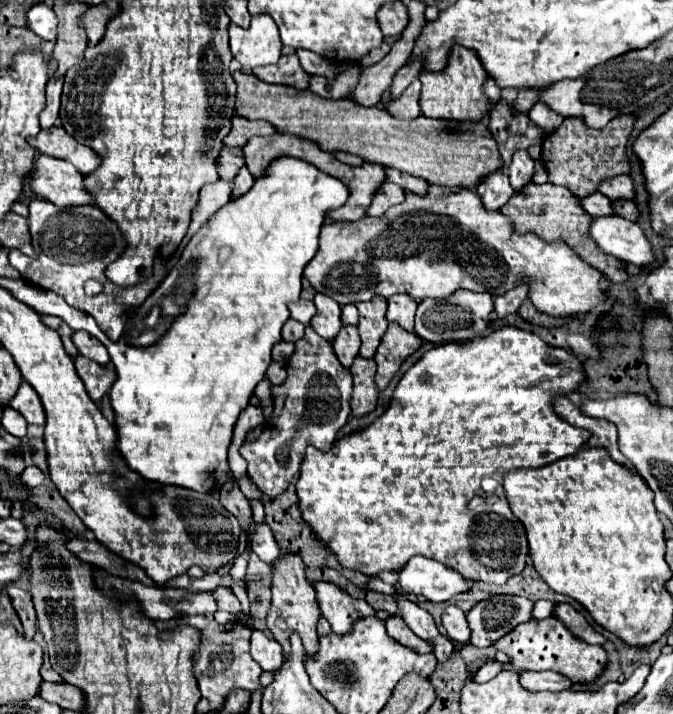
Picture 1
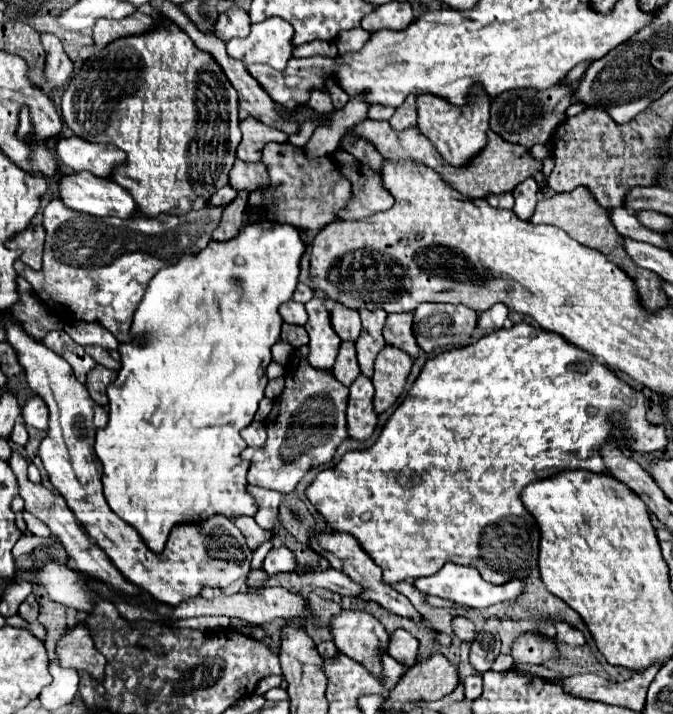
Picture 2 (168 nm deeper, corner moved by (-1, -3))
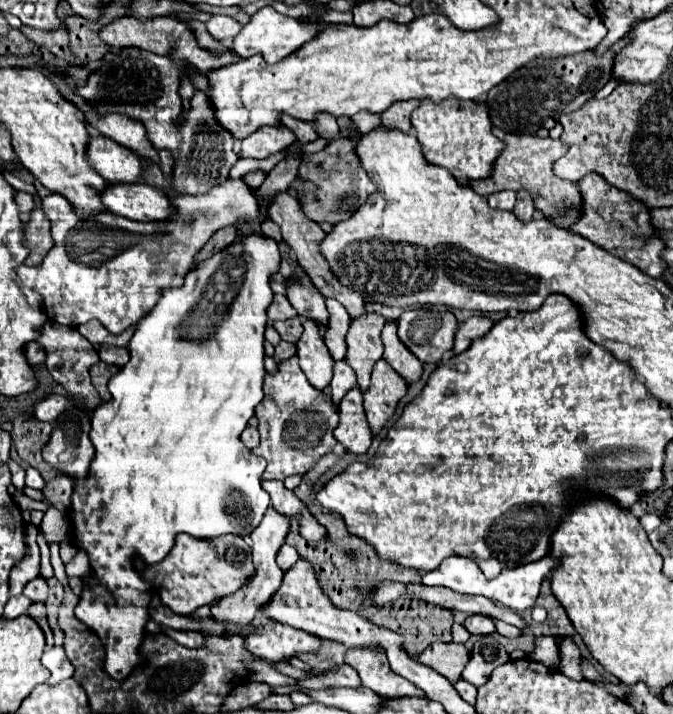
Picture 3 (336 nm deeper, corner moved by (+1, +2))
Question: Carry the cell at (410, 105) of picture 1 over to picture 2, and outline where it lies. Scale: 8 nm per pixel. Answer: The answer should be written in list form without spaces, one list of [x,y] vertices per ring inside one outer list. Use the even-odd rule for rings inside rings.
[[[407,96],[405,102],[395,110],[393,118],[389,120],[391,128],[395,130],[405,130],[409,126],[415,126],[417,120],[417,112],[415,112],[415,96]]]

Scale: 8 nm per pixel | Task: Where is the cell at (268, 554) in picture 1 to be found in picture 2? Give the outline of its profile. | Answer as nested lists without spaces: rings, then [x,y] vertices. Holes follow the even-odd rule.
[[[275,546],[269,550],[265,562],[263,562],[263,570],[271,576],[275,572],[287,572],[287,570],[295,570],[297,562],[295,556],[291,554],[291,550],[287,546]]]

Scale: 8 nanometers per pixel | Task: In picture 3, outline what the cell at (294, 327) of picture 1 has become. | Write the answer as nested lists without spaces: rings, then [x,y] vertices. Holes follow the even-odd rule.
[[[293,317],[293,319],[287,319],[287,321],[275,321],[273,327],[281,335],[281,339],[289,341],[289,343],[297,343],[297,339],[301,337],[301,331],[303,331],[299,317]]]

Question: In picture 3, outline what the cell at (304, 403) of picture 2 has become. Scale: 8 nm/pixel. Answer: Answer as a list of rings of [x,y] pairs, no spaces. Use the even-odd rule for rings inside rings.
[[[291,357],[277,365],[277,373],[267,373],[263,383],[265,397],[255,407],[255,417],[259,419],[261,445],[253,449],[255,455],[267,461],[263,479],[285,479],[289,475],[305,475],[315,463],[337,445],[333,429],[339,423],[337,407],[331,399],[317,391],[299,367],[299,359]]]

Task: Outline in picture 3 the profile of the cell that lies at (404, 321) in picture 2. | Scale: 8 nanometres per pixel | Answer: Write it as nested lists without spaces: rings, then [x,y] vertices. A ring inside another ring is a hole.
[[[387,323],[381,339],[385,343],[385,355],[383,359],[405,379],[407,385],[413,385],[421,379],[423,375],[423,363],[419,363],[417,357],[413,357],[411,351],[405,349],[405,345],[399,341],[397,337],[397,325],[395,323]]]

